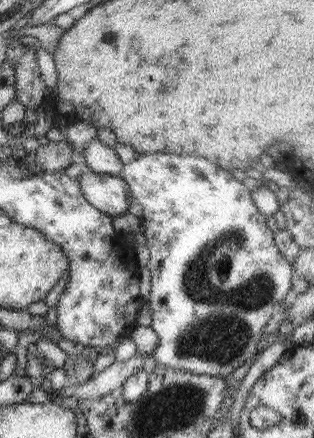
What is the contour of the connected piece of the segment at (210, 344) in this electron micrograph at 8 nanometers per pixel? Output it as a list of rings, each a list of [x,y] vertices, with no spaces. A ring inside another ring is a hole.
[[[164,153],[136,154],[136,159],[132,159],[132,162],[124,165],[121,178],[129,187],[133,200],[136,200],[136,203],[140,204],[144,209],[142,220],[145,222],[145,230],[143,234],[148,240],[146,248],[150,252],[150,260],[147,268],[151,273],[151,288],[148,303],[152,311],[151,327],[156,331],[159,341],[151,354],[136,352],[133,357],[124,362],[114,361],[110,366],[98,372],[92,379],[73,386],[72,394],[76,395],[79,399],[97,399],[111,393],[114,389],[122,388],[125,380],[128,380],[137,371],[144,370],[144,361],[142,360],[144,360],[143,356],[145,355],[151,355],[158,365],[165,366],[166,368],[185,370],[194,374],[210,375],[213,377],[225,377],[232,374],[236,368],[242,366],[248,360],[253,360],[259,353],[256,347],[262,338],[262,333],[264,328],[266,328],[266,324],[268,324],[268,320],[274,314],[273,309],[277,305],[281,306],[282,302],[289,298],[289,295],[292,293],[292,264],[286,260],[285,256],[274,244],[273,231],[268,228],[267,217],[256,208],[254,202],[252,202],[252,191],[246,188],[243,182],[234,179],[230,171],[214,165],[214,163],[206,158]]]

